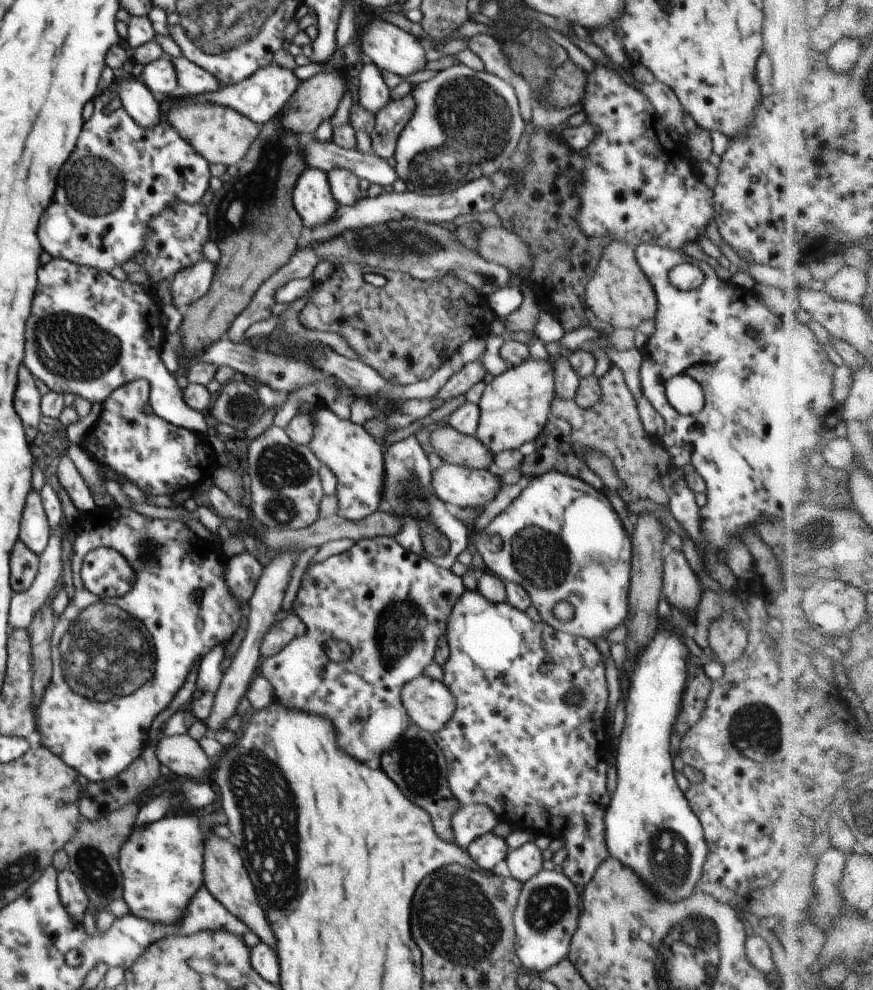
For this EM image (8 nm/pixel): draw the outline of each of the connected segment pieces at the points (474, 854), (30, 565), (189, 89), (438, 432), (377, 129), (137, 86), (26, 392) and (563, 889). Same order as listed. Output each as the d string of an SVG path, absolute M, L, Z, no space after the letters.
M492 831L472 840L467 846L468 854L484 870L492 871L498 862L502 862L509 853L509 846L502 837Z
M20 539L15 542L10 558L10 584L14 593L30 588L39 569L39 555L32 552Z
M184 55L180 57L169 56L169 59L176 69L177 83L182 92L199 95L218 90L220 87L214 76L197 64L191 63Z
M454 427L434 428L430 433L430 444L444 463L488 469L494 460L494 455L475 435L463 435Z
M408 94L401 100L391 98L391 101L375 114L374 126L370 132L372 152L384 160L393 156L400 133L412 118L414 109L414 99Z
M139 75L117 82L112 90L123 102L124 110L142 128L155 127L162 120L160 101L142 82Z
M21 364L18 368L18 388L14 396L14 408L24 422L24 430L30 443L36 438L39 432L38 425L43 417L40 413L40 401L41 395L32 374Z
M542 869L536 876L527 880L521 888L519 899L514 911L515 951L521 964L536 974L543 973L556 966L570 952L570 943L578 928L581 913L581 895L578 887L564 874L554 870Z

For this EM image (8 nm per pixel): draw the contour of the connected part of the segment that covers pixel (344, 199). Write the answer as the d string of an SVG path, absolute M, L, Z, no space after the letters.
M333 168L327 172L329 185L338 205L352 206L357 200L366 197L366 192L360 191L359 178L345 168Z

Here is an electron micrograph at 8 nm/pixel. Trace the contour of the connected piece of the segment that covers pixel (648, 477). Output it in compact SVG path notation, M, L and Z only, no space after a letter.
M611 364L605 375L598 379L601 395L592 409L580 408L574 399L561 399L556 395L550 405L552 414L570 423L572 448L577 457L583 460L583 454L594 449L612 459L621 480L617 493L625 504L630 505L640 499L651 500L670 510L669 494L661 483L662 476L673 470L669 452L662 446L659 437L651 437L644 432L634 397L628 390L622 371Z

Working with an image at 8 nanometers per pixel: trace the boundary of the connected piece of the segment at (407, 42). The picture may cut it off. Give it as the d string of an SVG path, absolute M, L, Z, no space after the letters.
M374 18L363 27L364 34L360 37L360 49L364 59L374 63L379 69L393 72L401 78L420 71L428 62L424 56L426 49L413 34L384 19Z

